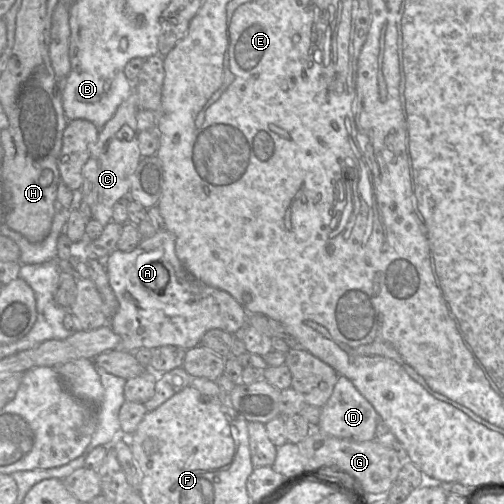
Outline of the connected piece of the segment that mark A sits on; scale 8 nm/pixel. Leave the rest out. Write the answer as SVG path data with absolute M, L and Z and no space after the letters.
M167 230L141 240L130 252L115 249L103 263L110 287L118 302L117 311L109 322L114 333L120 337L120 344L114 350L133 353L139 348L154 349L168 345L188 350L199 345L203 334L211 329L233 334L246 326L248 313L230 294L206 285L183 266L176 255L175 237Z

